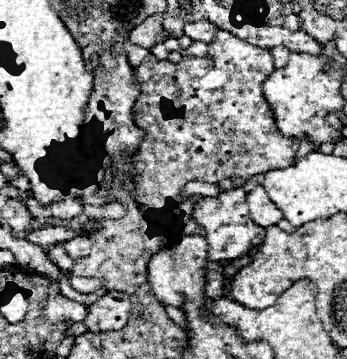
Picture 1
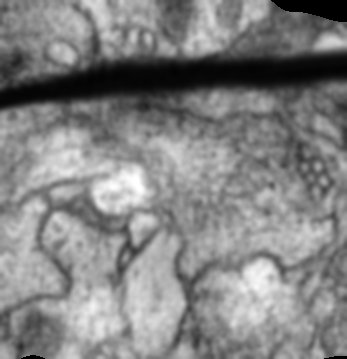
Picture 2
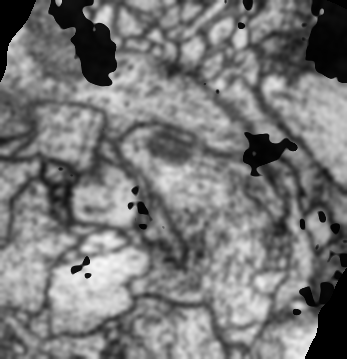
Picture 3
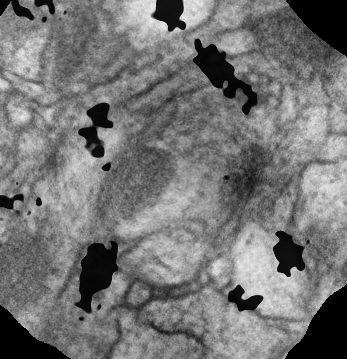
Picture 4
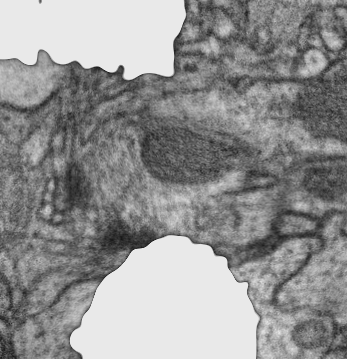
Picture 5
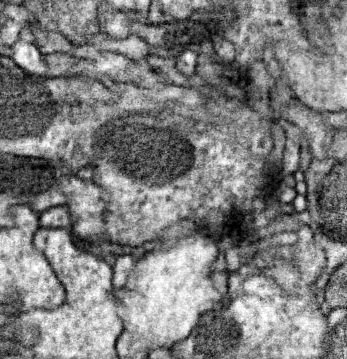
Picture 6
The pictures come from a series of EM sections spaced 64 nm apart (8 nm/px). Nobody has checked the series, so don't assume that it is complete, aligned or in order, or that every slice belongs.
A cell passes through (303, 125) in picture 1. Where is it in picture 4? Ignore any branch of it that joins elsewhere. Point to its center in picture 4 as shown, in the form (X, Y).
(341, 208)

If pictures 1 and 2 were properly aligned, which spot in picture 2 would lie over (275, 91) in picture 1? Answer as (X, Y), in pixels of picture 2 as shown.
(257, 265)

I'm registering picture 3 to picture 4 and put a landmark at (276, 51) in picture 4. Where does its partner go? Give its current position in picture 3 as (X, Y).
(312, 263)

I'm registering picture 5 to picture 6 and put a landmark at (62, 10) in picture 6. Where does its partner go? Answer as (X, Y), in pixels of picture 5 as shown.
(279, 13)

